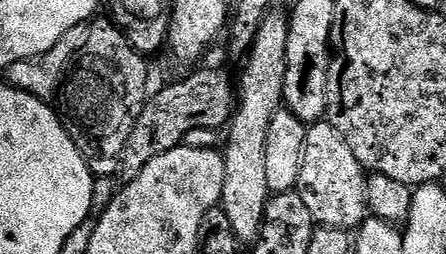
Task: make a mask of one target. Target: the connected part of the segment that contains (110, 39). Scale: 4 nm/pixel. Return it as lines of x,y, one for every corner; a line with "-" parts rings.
110,21
92,22
89,26
89,39
85,41
85,49
77,60
78,69
72,70
69,82
62,88
63,111
58,112
60,123
67,131
68,139
75,142
75,148
83,154
83,163
89,165
92,176
111,177
119,170
119,159
125,149
125,141
143,111
147,102
146,73
148,60
134,51
122,31

